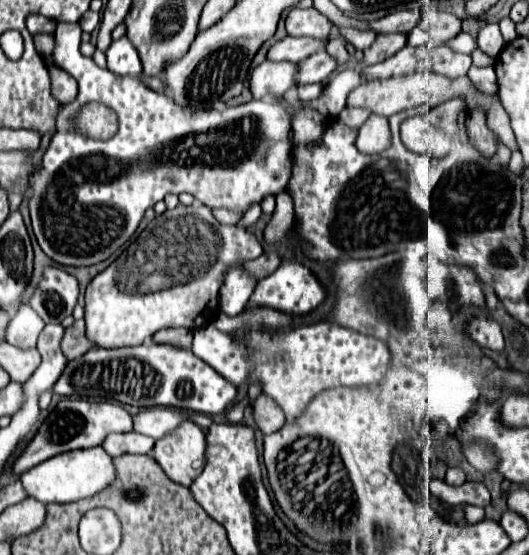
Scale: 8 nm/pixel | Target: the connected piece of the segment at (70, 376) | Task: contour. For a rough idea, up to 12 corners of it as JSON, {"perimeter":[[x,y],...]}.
{"perimeter":[[101,349],[57,395],[225,413],[237,389],[191,349]]}

